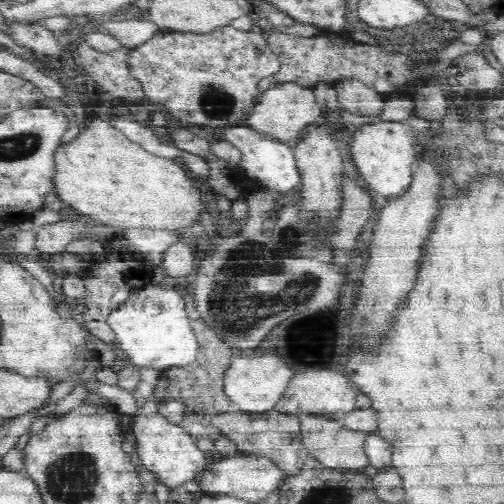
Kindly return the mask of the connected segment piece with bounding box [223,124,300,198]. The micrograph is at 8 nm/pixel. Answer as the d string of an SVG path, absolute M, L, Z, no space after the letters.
M248 124L228 128L223 132L223 139L231 142L241 152L241 159L237 164L241 176L247 177L258 185L274 189L280 196L289 198L294 193L300 183L300 175L296 169L292 144L286 146L284 142L272 140L272 137L268 138L260 134L256 128Z

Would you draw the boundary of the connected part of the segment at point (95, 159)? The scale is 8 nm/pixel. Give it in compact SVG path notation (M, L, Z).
M94 119L86 127L86 132L84 134L79 134L75 139L70 141L68 144L62 144L60 148L60 154L56 154L56 164L58 166L58 173L55 176L55 190L57 191L57 196L64 201L67 206L71 206L79 210L82 216L88 216L89 219L93 219L97 222L108 224L113 227L125 228L158 228L158 230L171 230L180 232L187 227L194 225L200 225L200 220L202 220L202 214L208 210L208 200L204 200L204 192L196 186L196 182L192 180L190 172L186 172L182 166L178 166L175 160L168 160L168 158L160 158L156 154L144 150L141 144L132 142L124 132L120 132L118 128L114 128L110 122L106 120Z

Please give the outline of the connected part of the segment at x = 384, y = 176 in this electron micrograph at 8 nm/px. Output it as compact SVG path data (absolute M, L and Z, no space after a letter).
M410 116L400 120L374 119L371 124L362 124L348 140L351 141L349 151L352 160L360 172L362 184L372 193L382 196L400 195L406 191L411 182L411 174L420 158L420 152L414 138L418 134L432 131L433 122L423 118Z

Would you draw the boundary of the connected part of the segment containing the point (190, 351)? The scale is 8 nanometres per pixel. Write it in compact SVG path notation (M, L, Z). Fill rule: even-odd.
M171 281L144 282L144 286L138 286L134 290L130 290L125 295L124 300L120 302L120 306L110 310L107 327L111 328L116 334L119 349L126 354L131 366L135 368L153 367L161 371L168 366L184 366L196 359L199 343L196 340L196 334L192 329L192 322L188 318L188 310L186 310L186 300L180 291L181 286Z

